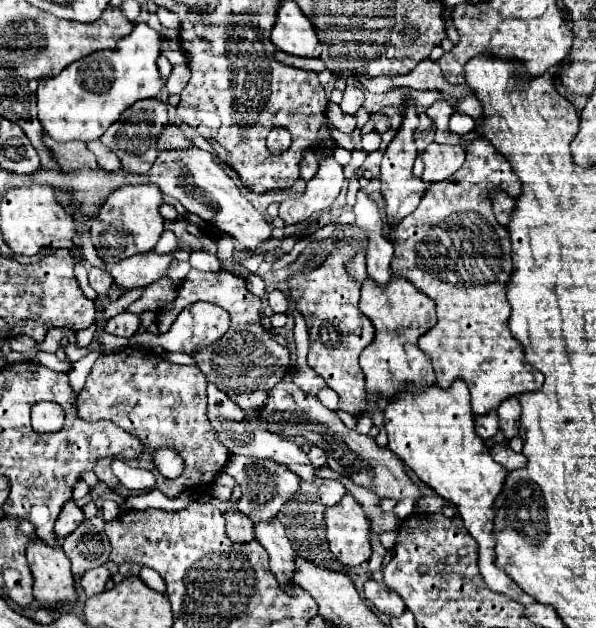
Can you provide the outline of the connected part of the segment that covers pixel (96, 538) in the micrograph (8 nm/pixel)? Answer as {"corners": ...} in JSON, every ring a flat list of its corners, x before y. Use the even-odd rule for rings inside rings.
{"corners":[[97,515,93,519,85,519,77,531,73,531,69,537,63,539,63,551,65,555,69,557,71,561,71,571,73,575,83,575,85,571,93,569,93,567,99,567,99,565,105,565,107,563,107,557,109,557,109,539,105,537,105,533,101,533,99,529,103,529,103,519]]}

